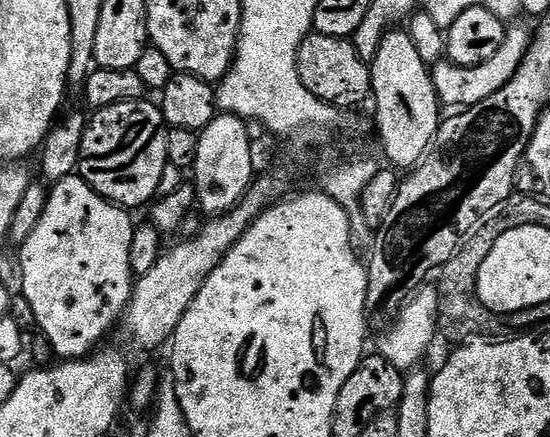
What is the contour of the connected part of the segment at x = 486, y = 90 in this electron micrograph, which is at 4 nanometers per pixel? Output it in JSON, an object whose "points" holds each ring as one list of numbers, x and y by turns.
{"points":[[522,22,507,27,504,42,500,42,500,50,488,58,488,62,480,62,476,66,460,66,453,64,449,58,443,58,430,69,432,86,436,86,436,94,443,105,451,104,451,109,465,110,477,104,479,100,496,94,512,77,522,64,524,54,530,48,531,29,526,29]]}

